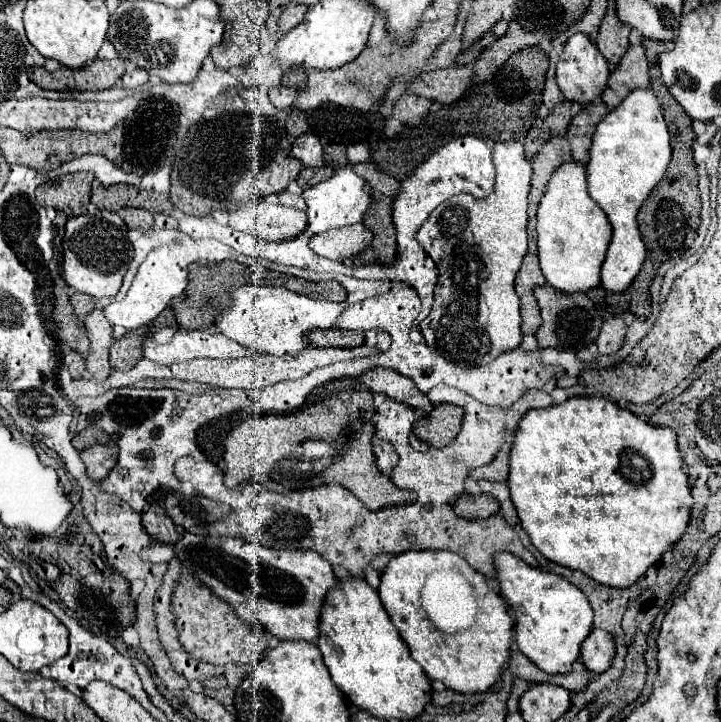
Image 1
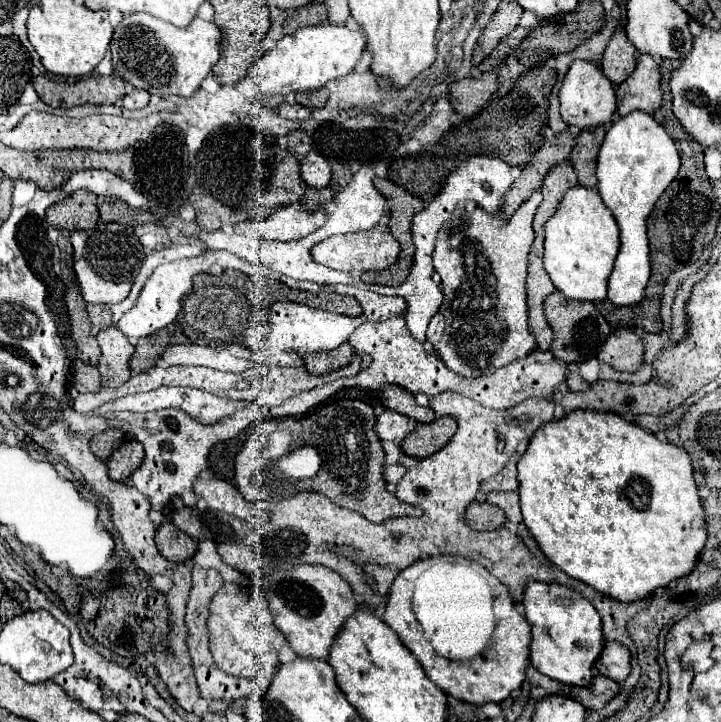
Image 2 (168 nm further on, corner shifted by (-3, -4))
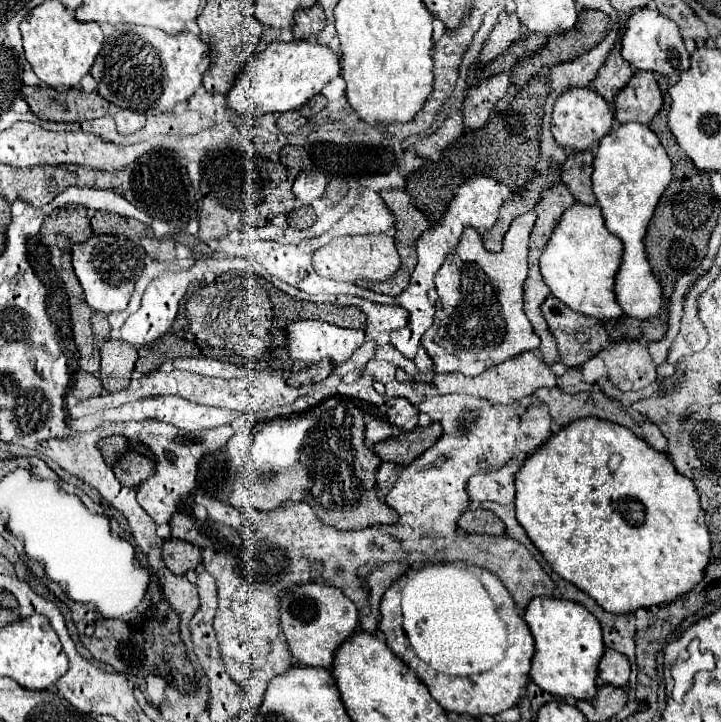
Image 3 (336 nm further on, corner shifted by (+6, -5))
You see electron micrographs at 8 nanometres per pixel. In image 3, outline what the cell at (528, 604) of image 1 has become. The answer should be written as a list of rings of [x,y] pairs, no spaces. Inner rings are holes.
[[[535,597],[535,601],[531,601],[531,605],[527,605],[527,611],[523,617],[535,639],[535,657],[531,659],[531,679],[543,691],[559,695],[559,697],[567,697],[567,695],[571,695],[575,699],[595,697],[597,665],[599,665],[601,655],[605,653],[599,621],[595,621],[595,617],[587,609],[583,609],[583,605],[579,605],[575,601],[555,599],[555,597]]]

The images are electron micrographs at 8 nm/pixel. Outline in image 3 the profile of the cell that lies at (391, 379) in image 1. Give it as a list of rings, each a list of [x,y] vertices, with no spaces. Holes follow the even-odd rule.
[[[393,399],[393,403],[387,409],[389,423],[403,429],[403,431],[415,429],[417,427],[417,417],[419,417],[417,407],[411,405],[407,399]]]

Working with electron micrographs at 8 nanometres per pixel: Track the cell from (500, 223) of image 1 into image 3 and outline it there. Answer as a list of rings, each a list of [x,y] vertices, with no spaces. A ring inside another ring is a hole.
[[[523,213],[515,217],[509,231],[503,237],[503,249],[499,253],[491,253],[483,247],[481,235],[477,229],[463,229],[463,237],[459,237],[457,249],[447,253],[445,263],[439,267],[435,275],[435,287],[439,293],[439,301],[435,303],[437,313],[433,325],[421,337],[421,345],[433,359],[437,373],[463,373],[475,377],[485,369],[499,365],[523,351],[531,351],[539,347],[539,337],[535,335],[529,319],[523,313],[523,281],[527,277],[527,243],[529,231],[535,223],[535,213]]]

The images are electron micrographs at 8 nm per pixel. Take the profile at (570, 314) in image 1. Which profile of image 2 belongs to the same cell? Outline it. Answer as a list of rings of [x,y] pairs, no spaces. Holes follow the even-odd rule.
[[[554,292],[544,300],[544,312],[546,318],[554,330],[554,342],[552,342],[552,354],[554,358],[572,364],[572,362],[586,362],[590,358],[596,358],[604,340],[610,336],[612,328],[606,322],[604,316],[596,312],[596,306],[592,302],[580,302],[580,300],[568,300],[562,292]]]

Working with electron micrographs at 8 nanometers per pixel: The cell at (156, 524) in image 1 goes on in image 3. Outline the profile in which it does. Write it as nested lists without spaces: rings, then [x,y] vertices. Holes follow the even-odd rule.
[[[171,537],[171,539],[163,541],[161,557],[163,557],[167,569],[171,569],[175,575],[183,575],[201,563],[201,549],[191,543]]]

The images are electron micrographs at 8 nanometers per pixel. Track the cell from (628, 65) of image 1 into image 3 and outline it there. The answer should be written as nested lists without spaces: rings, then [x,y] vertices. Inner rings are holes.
[[[635,71],[631,81],[615,95],[615,119],[619,123],[649,123],[661,109],[663,97],[651,71]]]

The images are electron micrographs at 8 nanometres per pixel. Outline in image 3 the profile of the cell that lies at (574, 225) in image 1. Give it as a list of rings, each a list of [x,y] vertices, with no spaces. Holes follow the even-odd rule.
[[[573,203],[569,209],[565,209],[559,225],[555,225],[541,253],[539,267],[547,287],[551,289],[551,295],[555,295],[567,307],[589,317],[615,319],[623,315],[613,295],[613,283],[621,255],[621,239],[607,231],[601,209],[597,205]]]

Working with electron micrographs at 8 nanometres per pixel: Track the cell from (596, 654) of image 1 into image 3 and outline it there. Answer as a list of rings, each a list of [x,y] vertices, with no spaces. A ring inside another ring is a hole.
[[[605,649],[599,663],[599,679],[613,687],[623,687],[629,681],[629,659],[623,653],[615,653],[613,649]]]

